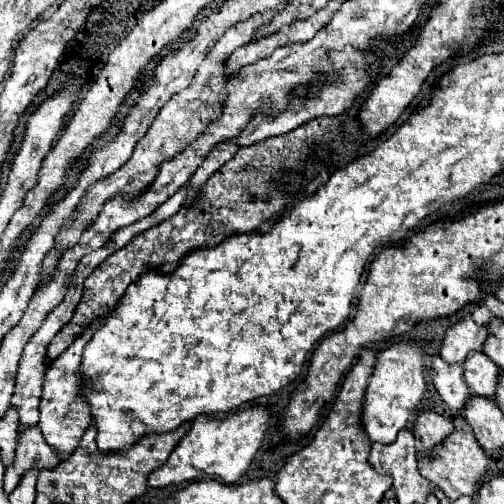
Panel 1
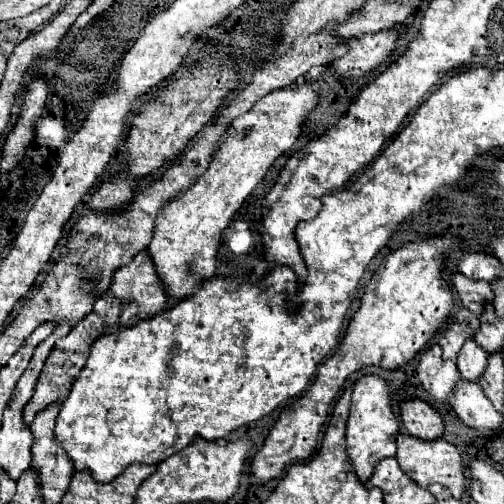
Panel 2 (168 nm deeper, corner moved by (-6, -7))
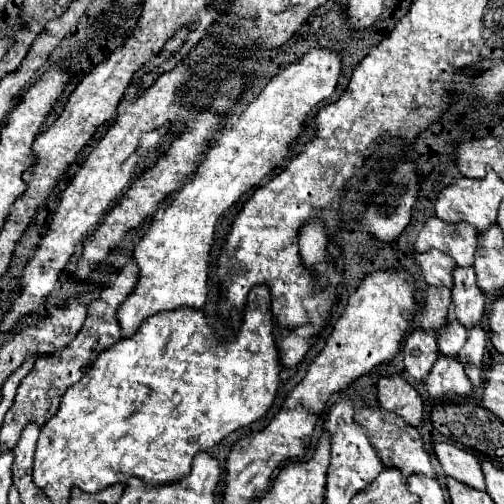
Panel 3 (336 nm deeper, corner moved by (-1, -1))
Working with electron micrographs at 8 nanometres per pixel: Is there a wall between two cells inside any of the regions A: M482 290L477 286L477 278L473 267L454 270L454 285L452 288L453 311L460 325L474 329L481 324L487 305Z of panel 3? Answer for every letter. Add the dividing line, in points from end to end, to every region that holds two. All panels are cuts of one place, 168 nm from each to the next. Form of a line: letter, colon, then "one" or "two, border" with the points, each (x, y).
A: one

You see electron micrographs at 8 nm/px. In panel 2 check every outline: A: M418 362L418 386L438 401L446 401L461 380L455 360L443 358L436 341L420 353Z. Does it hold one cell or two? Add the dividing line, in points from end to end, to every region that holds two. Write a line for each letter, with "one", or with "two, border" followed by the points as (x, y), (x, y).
A: one

